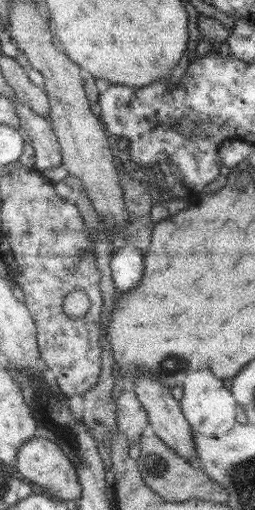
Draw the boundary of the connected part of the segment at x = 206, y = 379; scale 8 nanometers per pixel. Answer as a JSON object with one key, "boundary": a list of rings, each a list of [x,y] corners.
{"boundary":[[[208,369],[198,371],[194,375],[188,375],[188,379],[184,381],[184,397],[180,402],[186,419],[193,426],[194,433],[210,437],[223,436],[238,423],[236,415],[238,415],[239,403],[233,396],[229,382],[218,379]]]}

